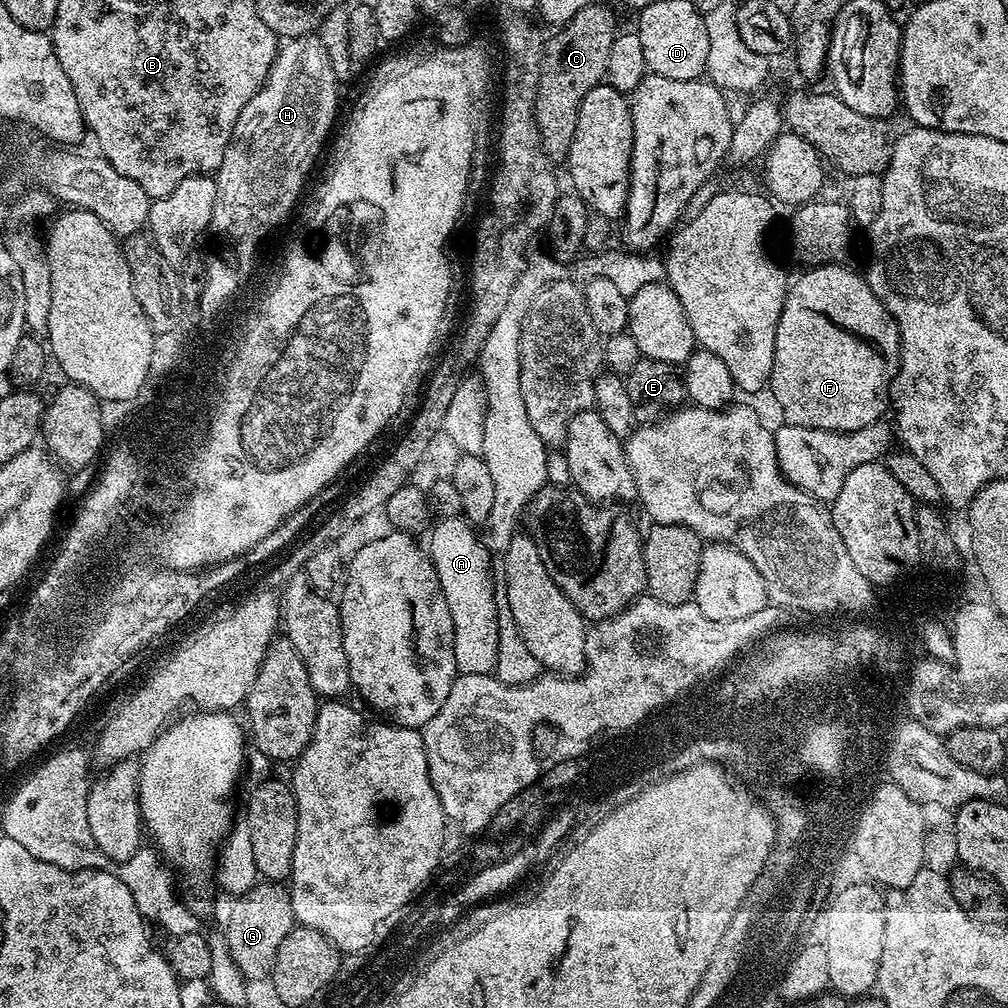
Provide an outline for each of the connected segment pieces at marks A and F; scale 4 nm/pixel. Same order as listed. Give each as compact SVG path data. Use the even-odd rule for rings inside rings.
M460 516L440 518L430 528L432 541L426 544L426 551L432 557L432 565L438 574L446 606L450 606L450 618L454 618L454 658L459 675L478 674L486 676L495 673L498 662L498 610L495 608L494 586L492 585L492 558L487 543L476 537L477 529Z
M823 264L820 268L808 268L800 277L791 281L788 297L782 306L782 314L778 318L778 330L774 334L774 366L772 367L772 378L770 381L770 393L776 399L780 407L783 423L794 426L806 426L807 428L821 428L831 432L853 432L862 430L862 426L870 426L881 419L880 416L890 404L890 393L892 381L895 380L900 370L900 331L896 320L882 306L880 299L870 290L867 279L856 272L851 272L844 264Z

